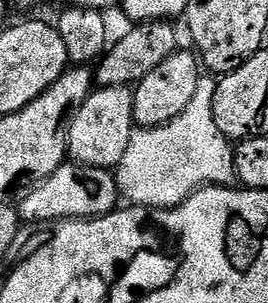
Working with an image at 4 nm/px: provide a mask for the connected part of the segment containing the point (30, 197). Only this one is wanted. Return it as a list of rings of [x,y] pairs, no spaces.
[[[64,164],[32,190],[28,190],[18,203],[20,219],[24,223],[53,222],[56,220],[82,220],[102,218],[120,205],[121,195],[111,170],[98,170],[92,166]]]

